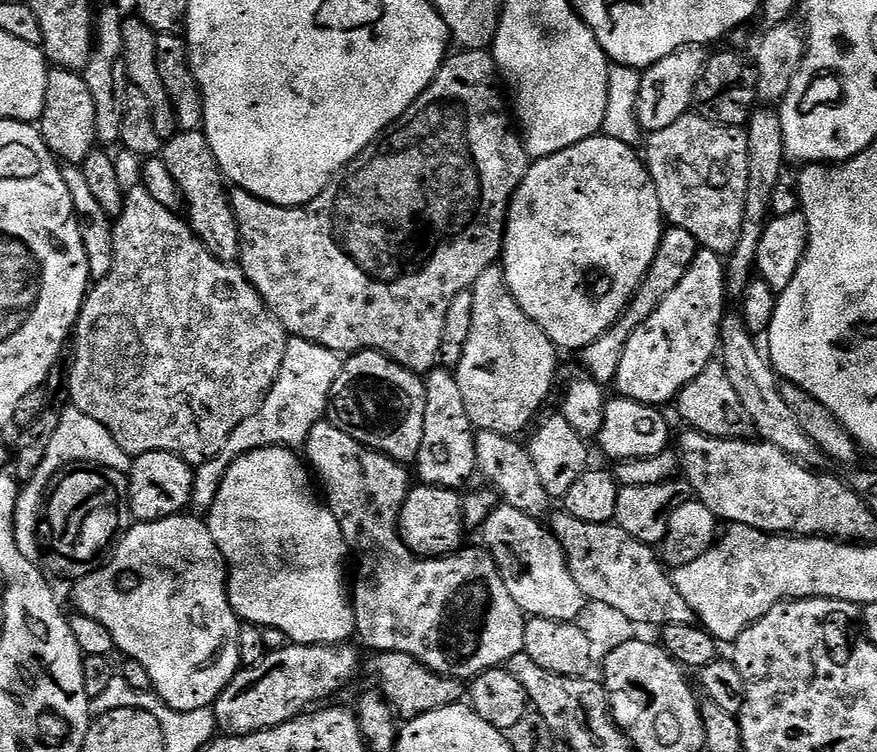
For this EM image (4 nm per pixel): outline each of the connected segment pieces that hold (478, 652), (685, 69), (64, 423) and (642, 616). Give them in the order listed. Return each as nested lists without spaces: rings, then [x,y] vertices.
[[[321,422],[314,426],[314,430],[310,430],[308,443],[306,445],[306,453],[307,452],[307,463],[310,465],[311,471],[314,473],[315,479],[318,481],[322,492],[322,487],[324,487],[325,493],[323,492],[323,495],[326,497],[328,508],[334,514],[334,518],[342,530],[345,549],[350,553],[351,559],[352,556],[356,559],[356,581],[351,581],[350,599],[352,602],[352,609],[354,610],[354,618],[356,619],[356,636],[358,640],[361,640],[359,643],[363,645],[365,649],[367,649],[366,647],[373,648],[373,653],[376,654],[381,652],[401,652],[402,654],[410,654],[419,664],[426,664],[428,667],[434,669],[435,672],[442,672],[457,678],[465,678],[464,676],[468,676],[467,678],[475,678],[486,670],[507,665],[508,660],[512,658],[514,654],[518,654],[524,650],[526,613],[518,606],[518,602],[514,602],[514,598],[510,598],[510,590],[506,590],[506,582],[502,582],[500,571],[494,562],[494,558],[483,547],[465,547],[463,550],[453,552],[451,556],[421,558],[415,556],[402,542],[399,530],[400,511],[402,510],[402,502],[406,502],[406,498],[408,497],[408,489],[413,487],[414,480],[410,472],[410,477],[408,477],[408,472],[404,469],[407,467],[405,467],[401,461],[391,460],[388,456],[382,455],[381,452],[375,452],[375,450],[368,448],[362,442],[350,438],[350,434],[343,432],[335,422]]]
[[[704,46],[679,48],[674,54],[647,68],[640,78],[640,101],[637,104],[637,119],[641,129],[650,134],[666,130],[666,126],[674,126],[678,118],[693,111],[696,85],[702,78],[704,67],[708,65],[709,55],[709,49]]]
[[[71,406],[65,407],[60,414],[58,431],[54,434],[54,439],[50,441],[50,450],[46,450],[46,459],[42,461],[42,466],[38,466],[34,478],[27,481],[20,489],[20,497],[16,507],[16,541],[18,542],[18,550],[22,550],[22,554],[26,554],[28,560],[36,560],[39,557],[40,540],[36,537],[36,531],[39,528],[41,531],[42,528],[42,509],[46,504],[46,493],[49,491],[52,481],[56,479],[56,474],[61,468],[69,464],[101,464],[128,474],[132,470],[132,461],[133,457],[128,456],[126,450],[122,450],[122,446],[118,446],[118,442],[114,442],[110,430],[106,426],[102,426],[102,422],[94,422],[94,418],[90,418],[90,414],[82,414],[82,410]]]
[[[555,512],[550,516],[550,531],[564,547],[574,582],[578,582],[585,601],[604,602],[619,613],[626,614],[630,621],[647,626],[697,623],[694,610],[686,606],[686,598],[674,590],[669,569],[662,563],[653,545],[630,538],[630,534],[626,534],[626,530],[622,530],[615,522],[582,522],[569,512]]]

